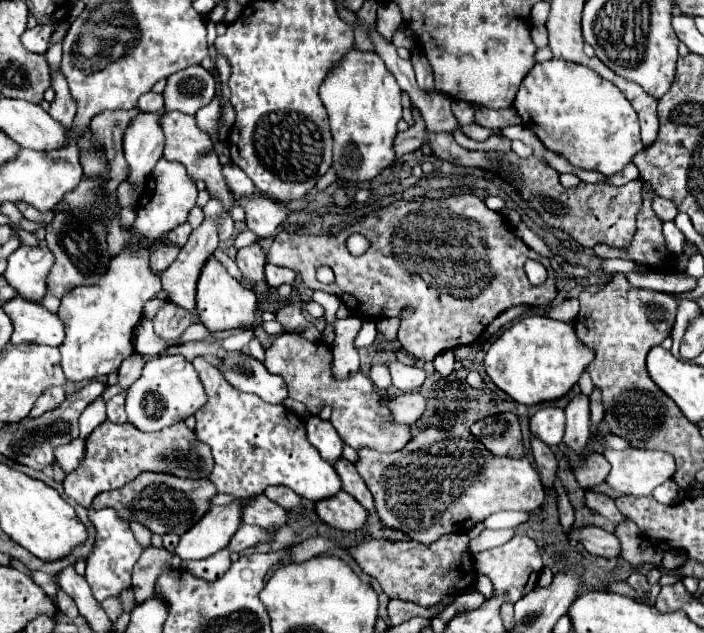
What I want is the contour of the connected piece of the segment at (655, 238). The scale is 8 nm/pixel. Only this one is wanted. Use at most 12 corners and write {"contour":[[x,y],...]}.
{"contour":[[642,190],[638,230],[628,248],[594,246],[598,258],[626,258],[674,272],[652,192]]}

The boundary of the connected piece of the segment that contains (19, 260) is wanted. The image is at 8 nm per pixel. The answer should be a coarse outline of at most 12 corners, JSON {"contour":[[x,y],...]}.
{"contour":[[20,246],[4,276],[20,296],[40,302],[54,256]]}

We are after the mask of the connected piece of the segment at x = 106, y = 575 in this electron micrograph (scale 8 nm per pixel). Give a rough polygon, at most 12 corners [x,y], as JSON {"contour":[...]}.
{"contour":[[112,508],[88,510],[98,540],[86,580],[98,602],[130,588],[142,554]]}

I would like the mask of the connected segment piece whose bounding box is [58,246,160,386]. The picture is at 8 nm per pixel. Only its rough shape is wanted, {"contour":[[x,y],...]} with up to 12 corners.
{"contour":[[150,246],[122,250],[72,288],[60,366],[116,384],[144,302],[160,292]]}

